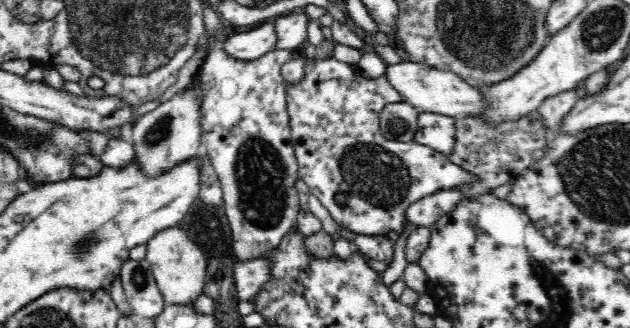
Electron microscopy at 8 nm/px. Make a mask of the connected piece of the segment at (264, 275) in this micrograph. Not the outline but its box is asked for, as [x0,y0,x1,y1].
[233,257,271,302]

